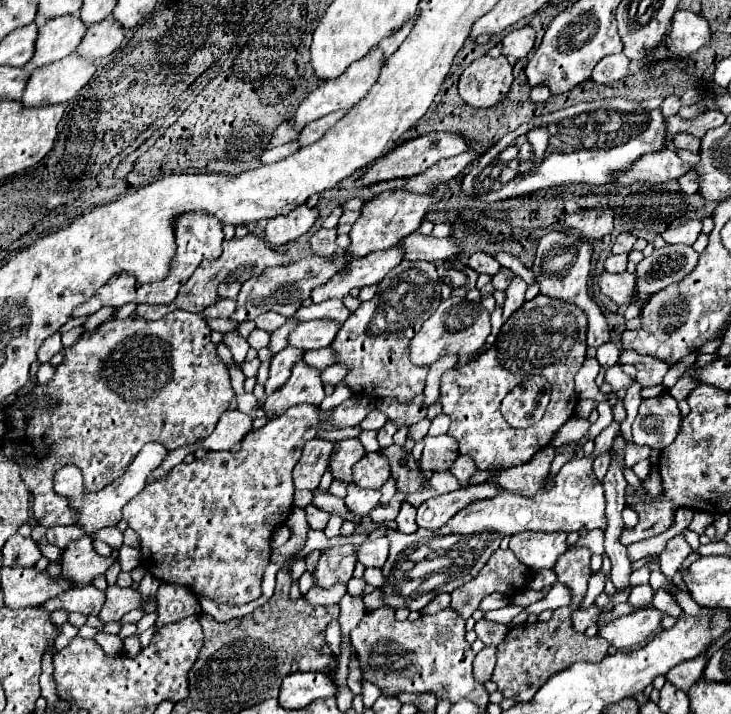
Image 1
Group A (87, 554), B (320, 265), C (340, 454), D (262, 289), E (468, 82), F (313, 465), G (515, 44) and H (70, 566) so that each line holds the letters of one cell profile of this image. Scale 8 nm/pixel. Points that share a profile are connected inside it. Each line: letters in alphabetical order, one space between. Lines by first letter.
A H
B D
C
E
F
G

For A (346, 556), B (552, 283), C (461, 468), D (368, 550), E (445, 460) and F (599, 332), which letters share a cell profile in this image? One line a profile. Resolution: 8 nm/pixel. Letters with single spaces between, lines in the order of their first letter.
A
B F
C
D
E

